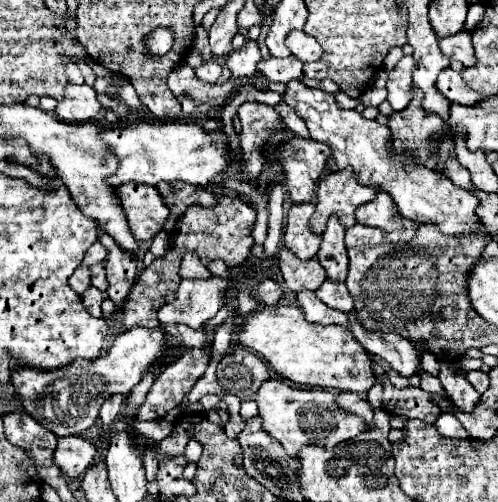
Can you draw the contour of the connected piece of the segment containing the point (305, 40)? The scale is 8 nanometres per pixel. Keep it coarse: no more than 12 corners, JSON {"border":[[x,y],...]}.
{"border":[[306,32],[286,36],[288,50],[302,62],[318,62],[322,46]]}

